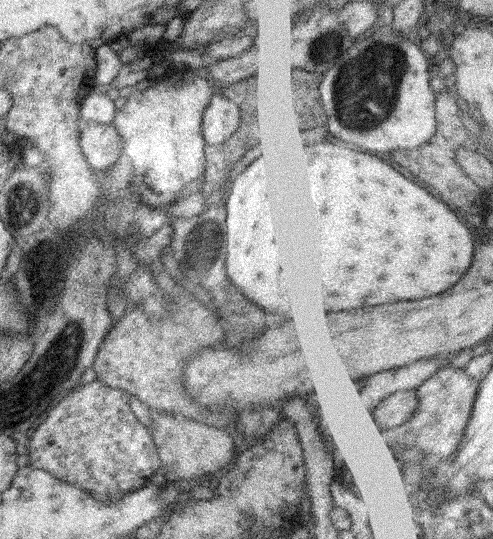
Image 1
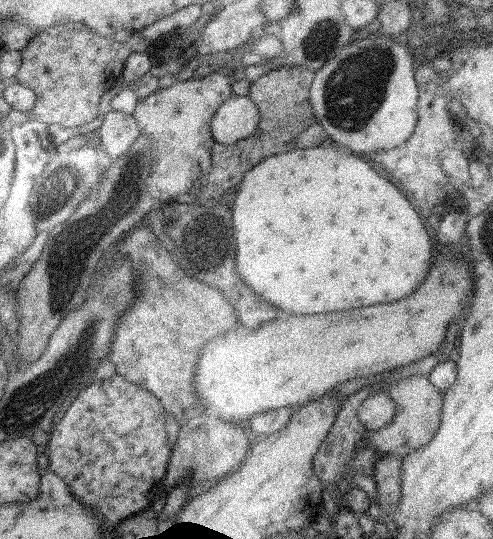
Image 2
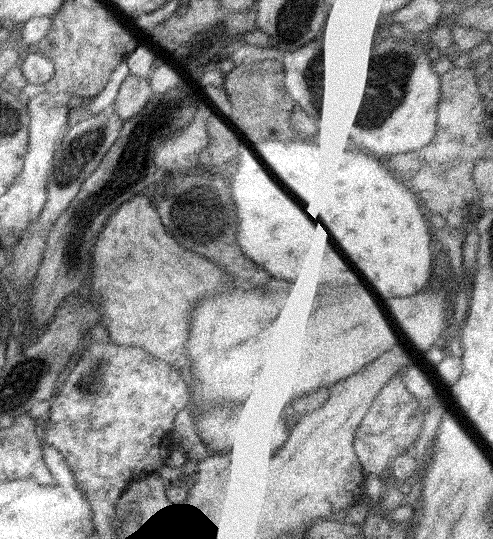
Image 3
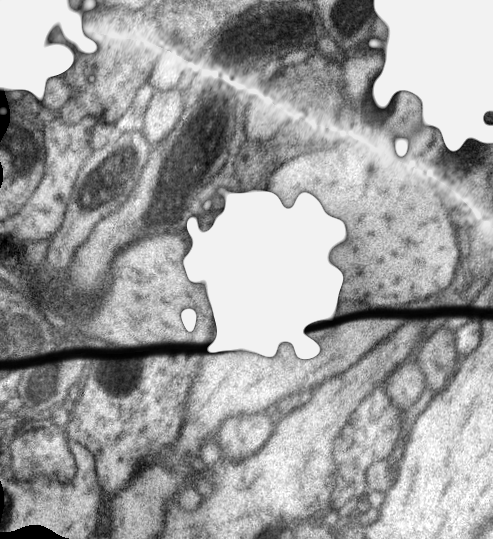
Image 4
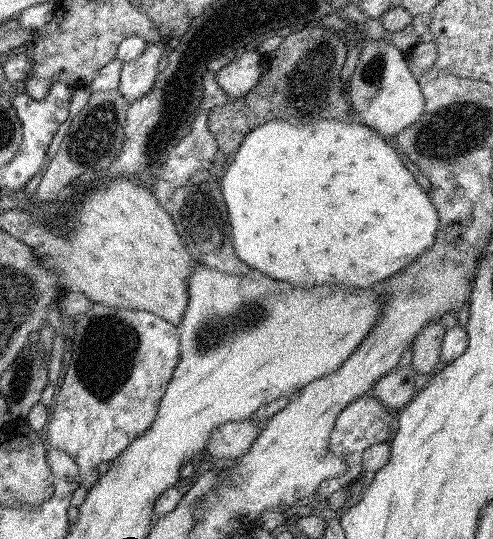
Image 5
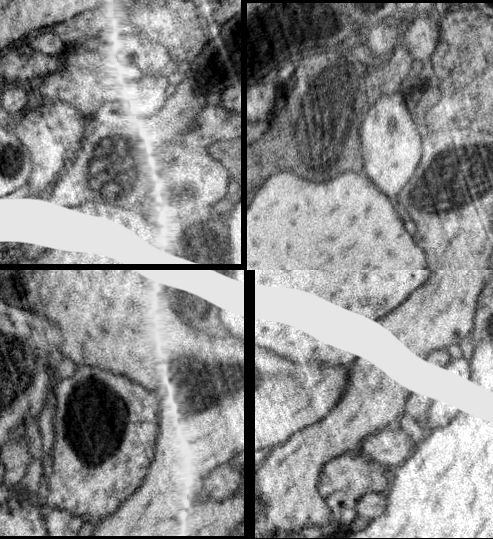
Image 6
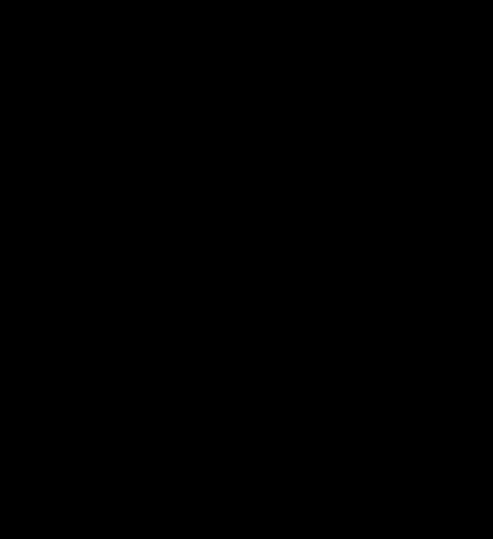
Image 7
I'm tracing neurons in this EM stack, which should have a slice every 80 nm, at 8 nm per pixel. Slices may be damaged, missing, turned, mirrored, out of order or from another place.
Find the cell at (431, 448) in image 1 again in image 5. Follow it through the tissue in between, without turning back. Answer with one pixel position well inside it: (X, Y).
(427, 352)

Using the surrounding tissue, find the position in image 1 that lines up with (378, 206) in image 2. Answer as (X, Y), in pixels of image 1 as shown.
(406, 210)

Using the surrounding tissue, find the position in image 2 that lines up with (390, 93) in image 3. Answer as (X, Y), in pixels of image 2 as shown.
(367, 99)

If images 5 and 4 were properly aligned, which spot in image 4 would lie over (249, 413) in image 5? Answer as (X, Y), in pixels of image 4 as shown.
(263, 413)

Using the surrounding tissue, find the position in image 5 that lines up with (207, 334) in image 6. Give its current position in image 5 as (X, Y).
(221, 270)

